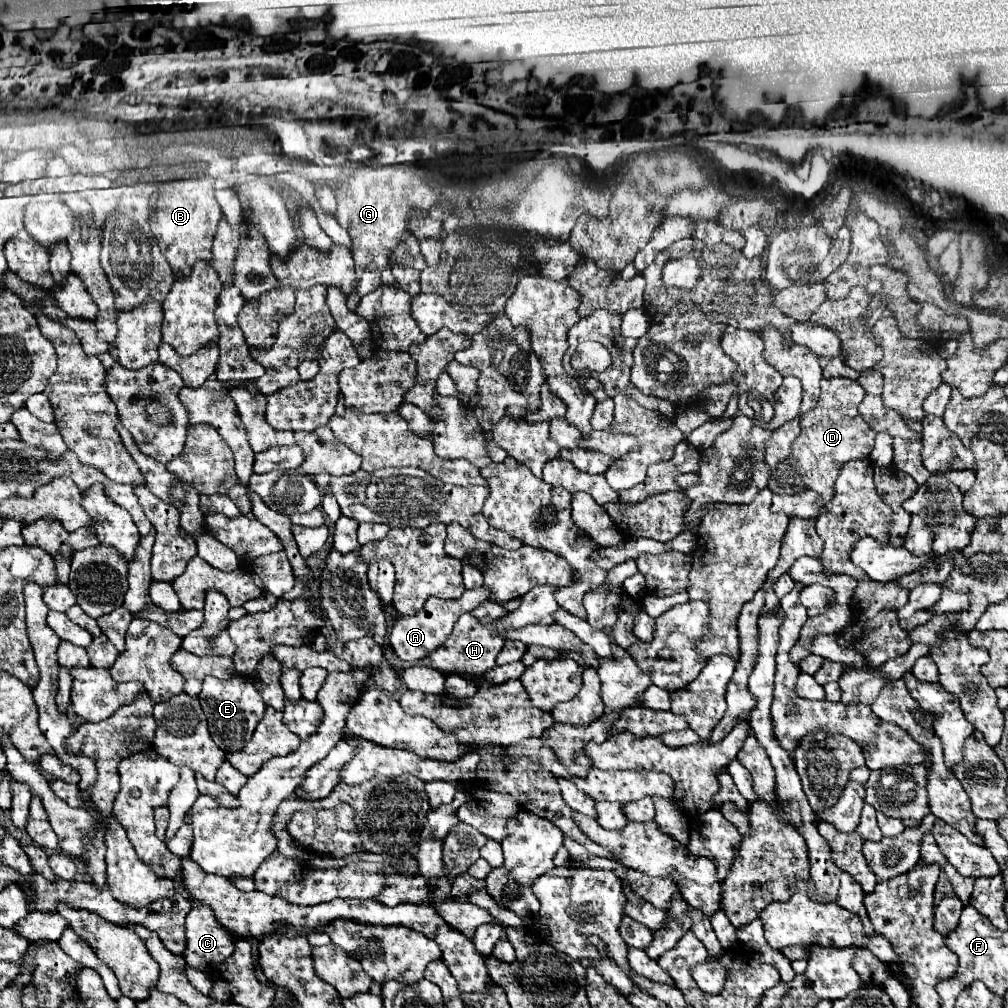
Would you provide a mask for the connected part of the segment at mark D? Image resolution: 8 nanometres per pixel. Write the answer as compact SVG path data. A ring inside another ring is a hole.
M833 378L821 380L821 396L813 410L801 416L801 434L791 444L791 456L777 466L775 480L779 484L795 484L797 472L803 484L815 490L821 496L821 504L827 504L835 494L835 480L839 470L849 460L865 460L869 458L875 442L875 432L867 428L867 422L859 416L859 402L863 400L865 390L847 378Z

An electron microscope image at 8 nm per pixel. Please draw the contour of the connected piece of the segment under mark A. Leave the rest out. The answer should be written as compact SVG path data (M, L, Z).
M481 586L481 588L475 588L475 590L465 590L463 596L457 598L457 600L433 598L433 604L427 604L427 608L423 608L423 612L415 614L415 616L401 616L401 618L397 618L397 622L395 622L393 630L391 630L391 636L389 636L389 644L393 646L395 654L401 660L405 660L405 662L423 660L435 648L439 648L439 644L443 644L443 640L447 640L455 620L459 620L459 616L463 612L471 612L481 602L489 600L489 594L491 594L491 590L487 586Z

